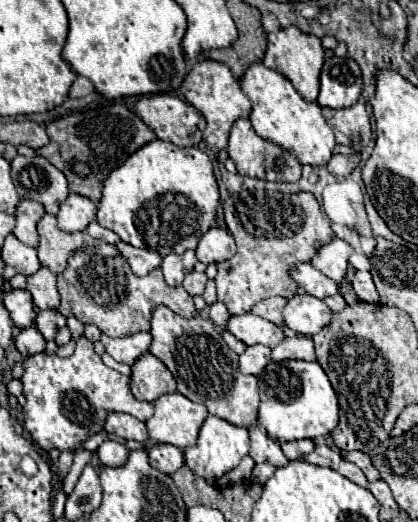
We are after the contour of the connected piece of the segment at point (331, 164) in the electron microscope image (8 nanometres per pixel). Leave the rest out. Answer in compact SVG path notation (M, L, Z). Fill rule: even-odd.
M337 154L333 156L329 162L327 162L327 168L331 174L337 174L337 176L349 176L357 164L359 164L359 154L349 154L349 156L343 156L343 154Z

